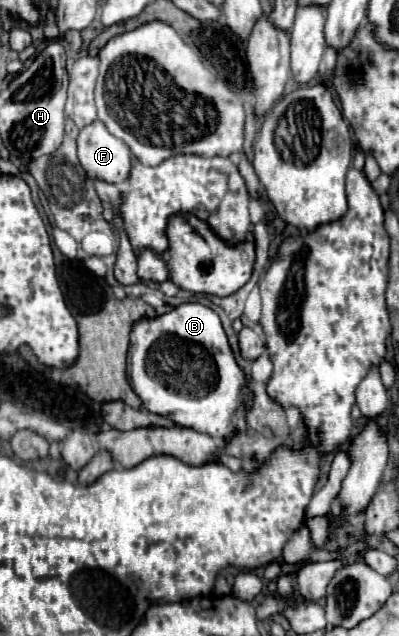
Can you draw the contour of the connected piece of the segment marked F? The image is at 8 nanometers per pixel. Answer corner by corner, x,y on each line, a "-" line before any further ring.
94,120
78,134
78,158
90,178
122,184
130,176
132,152
112,136
100,120

